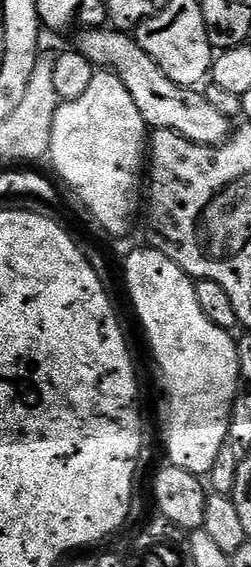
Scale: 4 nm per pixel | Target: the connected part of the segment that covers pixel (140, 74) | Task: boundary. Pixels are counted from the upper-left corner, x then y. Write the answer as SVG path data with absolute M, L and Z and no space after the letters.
M88 32L81 38L78 48L97 69L111 70L120 77L122 86L130 90L130 98L134 98L134 106L138 106L149 129L165 128L179 136L185 136L190 142L209 146L223 144L233 131L233 121L218 114L218 110L214 110L214 106L210 106L210 102L204 97L203 91L183 88L170 82L170 78L166 78L166 74L158 70L150 54L146 54L146 50L142 50L142 46L131 35L123 36L120 32Z

